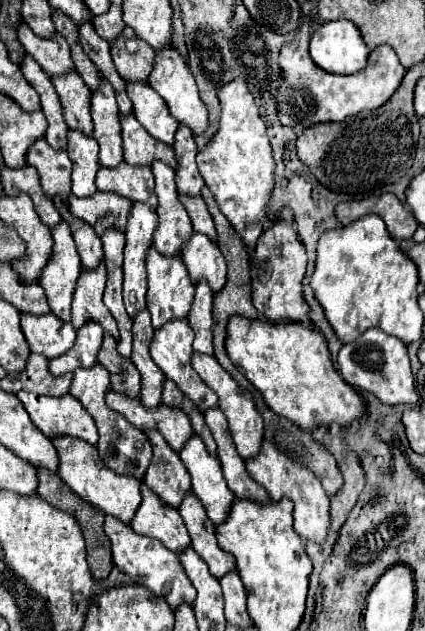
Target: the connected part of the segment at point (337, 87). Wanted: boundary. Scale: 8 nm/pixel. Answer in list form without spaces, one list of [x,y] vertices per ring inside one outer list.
[[[302,17],[300,35],[280,51],[280,67],[286,73],[280,85],[280,95],[276,99],[282,125],[306,127],[306,125],[326,123],[326,121],[344,121],[346,117],[356,115],[364,109],[376,109],[394,95],[394,91],[400,87],[406,75],[406,69],[398,61],[394,49],[388,45],[380,45],[372,49],[368,55],[366,67],[354,75],[326,73],[318,65],[314,65],[308,55],[310,37],[312,37],[310,19]]]

